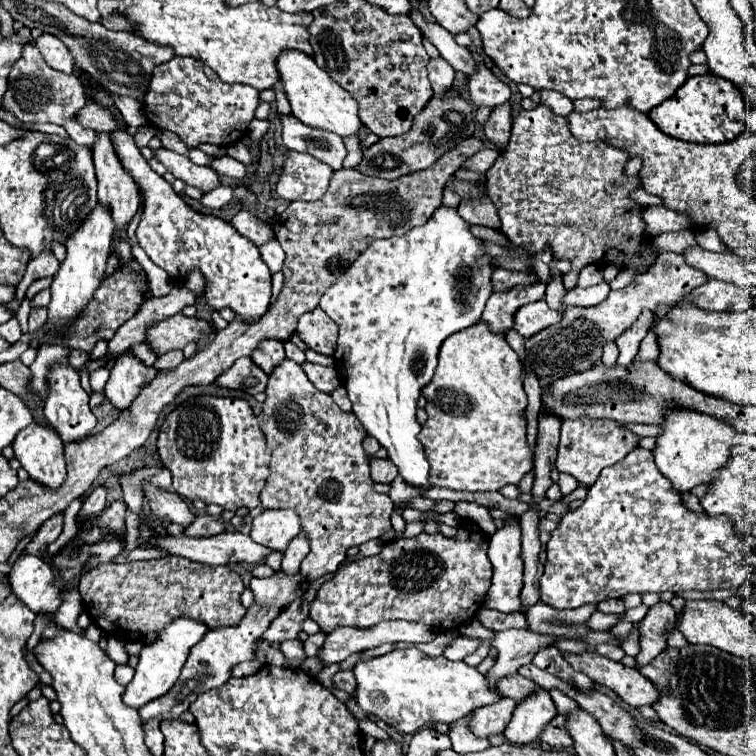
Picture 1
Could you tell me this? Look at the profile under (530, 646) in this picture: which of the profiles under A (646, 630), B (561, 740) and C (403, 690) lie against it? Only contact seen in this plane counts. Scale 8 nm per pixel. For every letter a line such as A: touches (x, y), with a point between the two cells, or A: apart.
A: apart
B: apart
C: touches (488, 685)

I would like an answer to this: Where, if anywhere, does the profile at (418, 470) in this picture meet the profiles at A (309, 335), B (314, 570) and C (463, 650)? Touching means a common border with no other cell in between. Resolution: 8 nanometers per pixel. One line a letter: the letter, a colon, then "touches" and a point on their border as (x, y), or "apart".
A: touches (336, 327)
B: touches (359, 421)
C: apart

